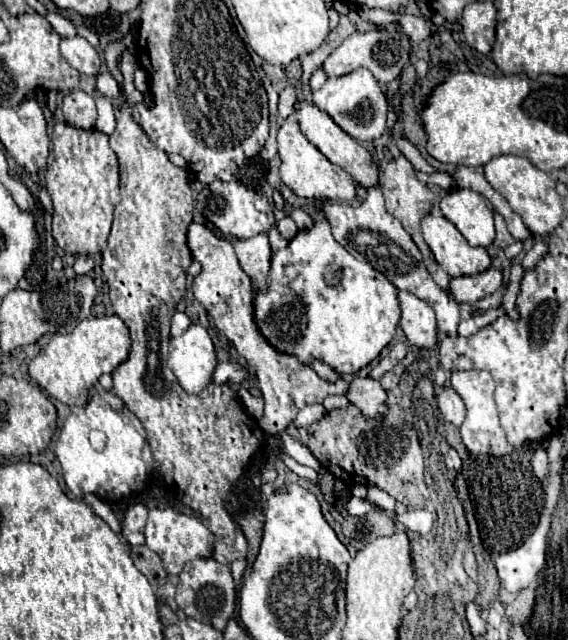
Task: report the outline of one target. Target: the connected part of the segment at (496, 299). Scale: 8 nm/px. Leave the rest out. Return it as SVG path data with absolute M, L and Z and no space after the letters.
M506 286L500 288L500 290L496 290L496 292L490 294L488 298L480 300L478 304L474 304L472 310L478 310L478 308L484 308L484 310L488 310L488 308L500 308L500 306L502 306L502 298L504 298L504 294L506 294Z

